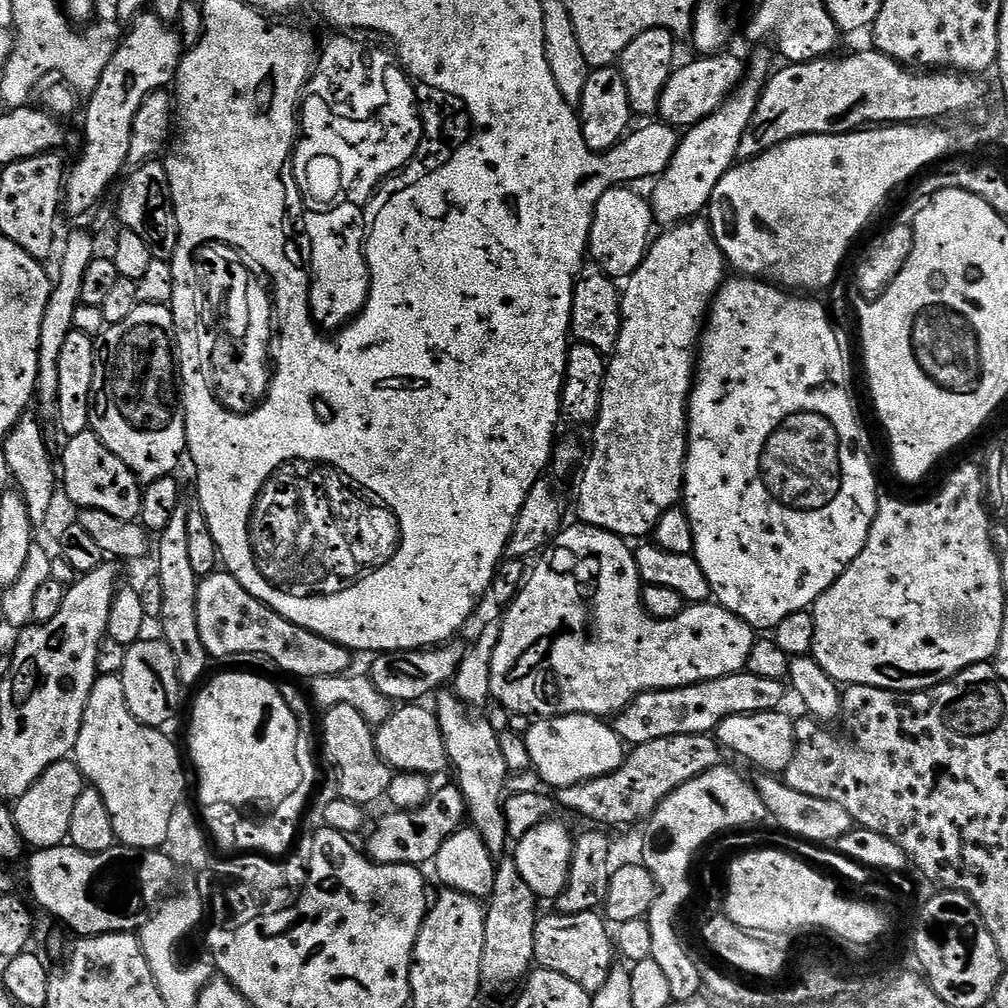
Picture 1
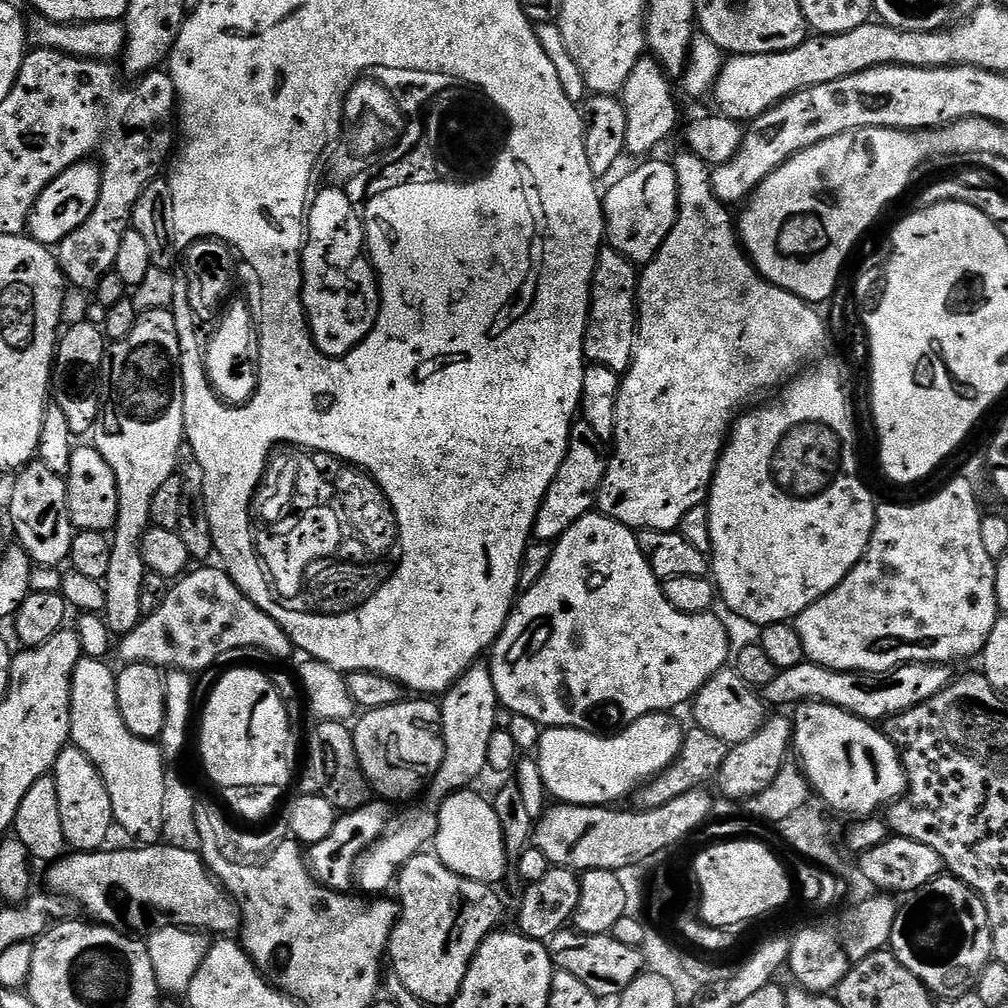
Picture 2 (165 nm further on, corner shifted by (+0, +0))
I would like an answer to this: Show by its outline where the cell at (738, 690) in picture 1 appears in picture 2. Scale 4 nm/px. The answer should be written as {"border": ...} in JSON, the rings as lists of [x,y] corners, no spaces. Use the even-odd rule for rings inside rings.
{"border":[[[805,662],[779,669],[774,682],[770,682],[770,686],[762,690],[762,696],[769,705],[795,706],[806,700],[817,700],[830,706],[838,706],[864,720],[883,722],[889,716],[897,716],[899,712],[905,712],[934,698],[934,694],[952,683],[952,670],[947,664],[904,664],[901,668],[890,669],[889,672],[839,672],[823,668],[820,664]]]}

